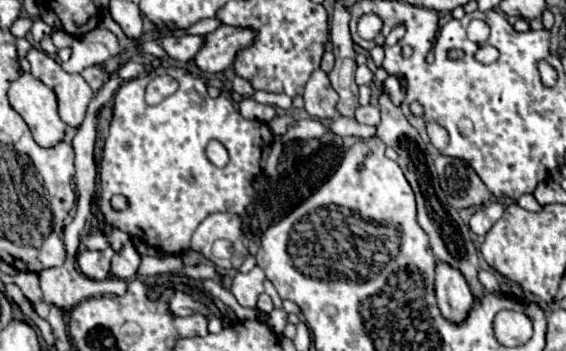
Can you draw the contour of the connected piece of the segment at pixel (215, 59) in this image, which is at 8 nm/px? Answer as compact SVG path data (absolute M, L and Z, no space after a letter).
M221 25L215 31L203 35L203 47L197 51L193 61L207 75L221 73L233 65L237 51L251 45L253 39L255 33L251 29Z

